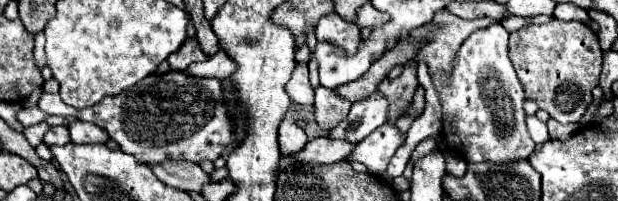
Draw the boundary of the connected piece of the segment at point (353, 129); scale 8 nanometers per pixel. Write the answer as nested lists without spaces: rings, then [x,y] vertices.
[[[373,93],[369,99],[353,103],[347,119],[339,123],[333,131],[329,131],[327,137],[359,143],[383,123],[387,123],[387,101],[383,99],[383,95]]]

